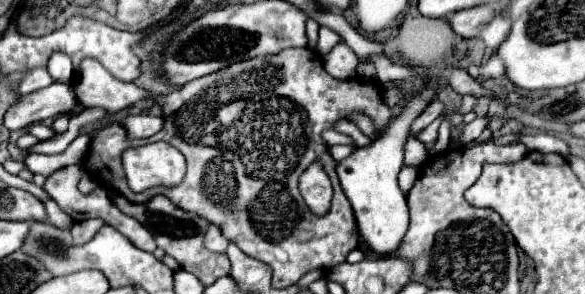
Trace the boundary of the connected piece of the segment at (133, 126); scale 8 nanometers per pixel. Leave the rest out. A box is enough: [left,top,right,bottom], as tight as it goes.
[122,116,164,138]

